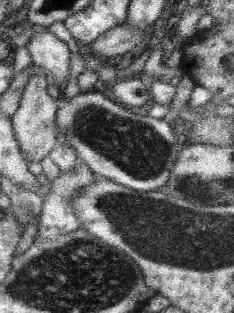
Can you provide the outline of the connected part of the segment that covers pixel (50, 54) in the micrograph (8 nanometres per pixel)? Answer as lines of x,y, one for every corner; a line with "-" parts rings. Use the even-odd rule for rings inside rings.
47,31
35,33
26,44
31,63
54,77
55,85
69,78
69,49
65,42

